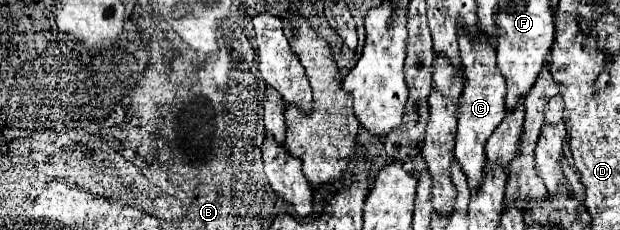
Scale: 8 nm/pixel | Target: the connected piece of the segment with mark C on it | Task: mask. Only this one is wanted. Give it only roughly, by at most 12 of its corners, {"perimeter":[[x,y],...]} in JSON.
{"perimeter":[[459,32],[465,88],[455,162],[483,182],[485,144],[505,118],[495,48]]}

